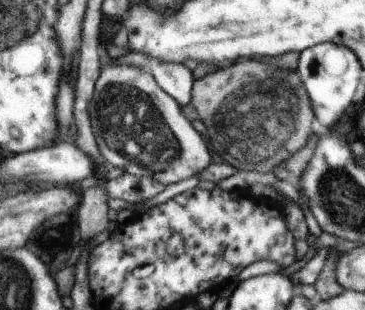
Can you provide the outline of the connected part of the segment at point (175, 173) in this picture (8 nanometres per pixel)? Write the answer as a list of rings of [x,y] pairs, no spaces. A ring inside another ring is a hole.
[[[105,56],[103,69],[90,104],[92,127],[109,166],[119,166],[125,173],[149,177],[164,187],[195,177],[207,170],[211,156],[203,138],[193,130],[179,103],[157,86],[151,73],[129,63],[117,63]]]

